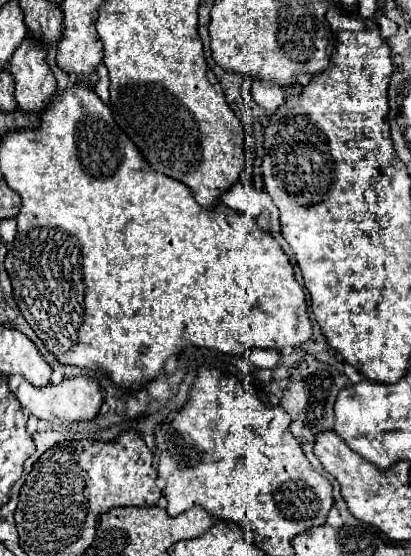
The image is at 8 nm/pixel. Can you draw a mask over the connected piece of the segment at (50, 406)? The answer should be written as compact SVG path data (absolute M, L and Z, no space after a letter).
M86 377L64 379L60 385L46 385L42 389L30 385L28 381L22 381L16 391L16 399L20 401L26 415L34 415L36 419L44 419L52 425L72 425L96 419L102 407L102 389L96 379Z

